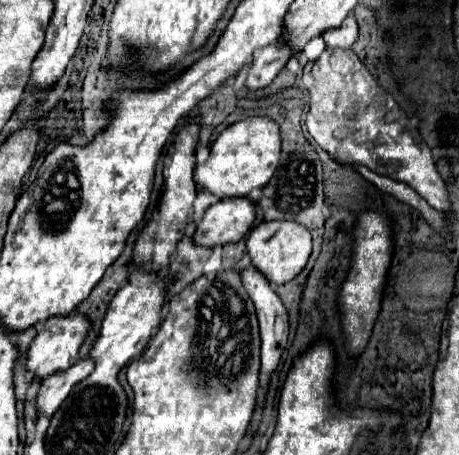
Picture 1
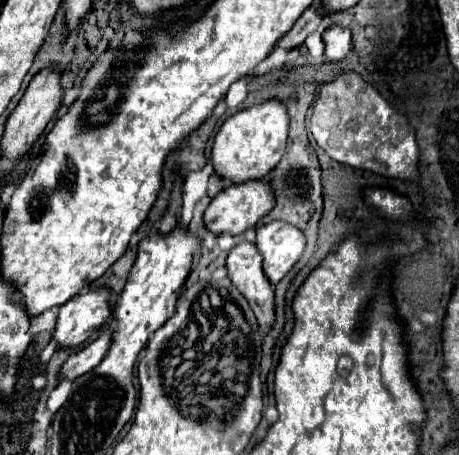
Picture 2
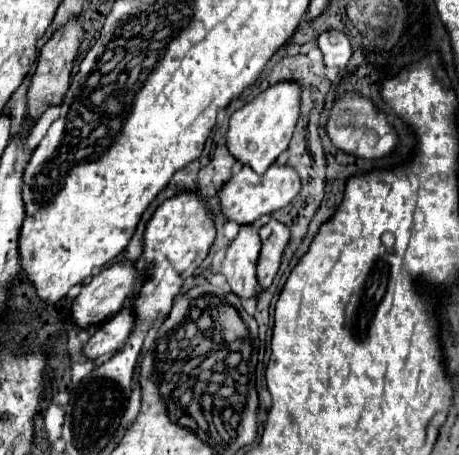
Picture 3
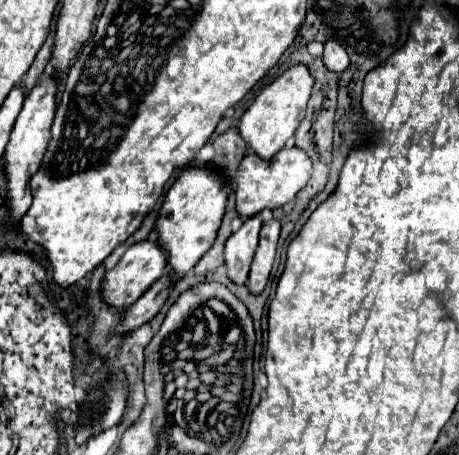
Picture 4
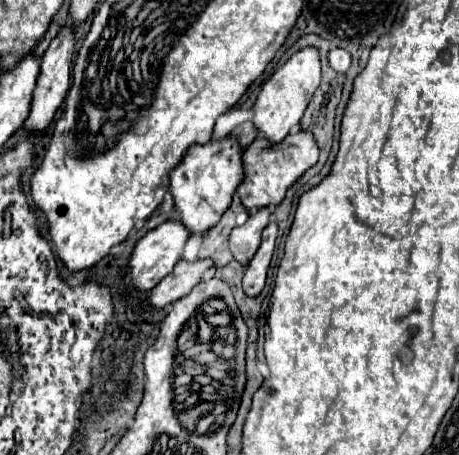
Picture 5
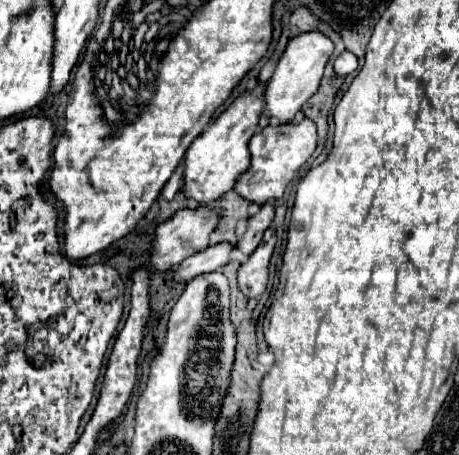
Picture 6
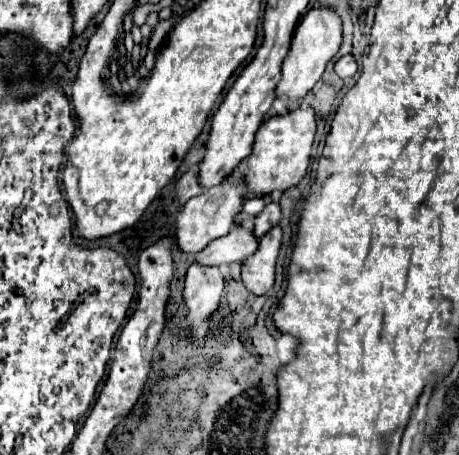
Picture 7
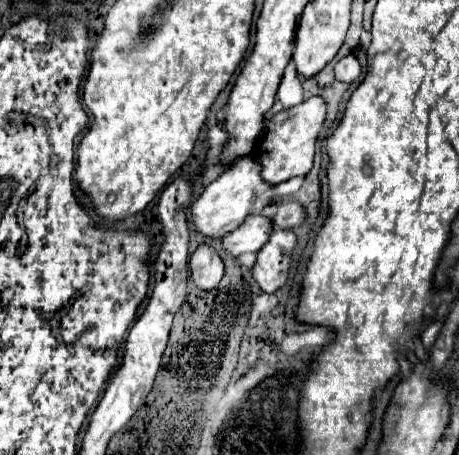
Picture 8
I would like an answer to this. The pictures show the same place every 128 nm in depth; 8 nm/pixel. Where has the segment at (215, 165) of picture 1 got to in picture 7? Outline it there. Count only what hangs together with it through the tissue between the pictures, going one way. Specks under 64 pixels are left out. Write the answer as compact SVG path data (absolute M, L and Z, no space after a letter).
M314 6L310 8L298 22L290 52L282 64L282 80L278 82L276 96L288 96L290 102L300 100L312 90L312 86L322 78L326 64L334 58L342 44L342 20L340 14L330 6Z

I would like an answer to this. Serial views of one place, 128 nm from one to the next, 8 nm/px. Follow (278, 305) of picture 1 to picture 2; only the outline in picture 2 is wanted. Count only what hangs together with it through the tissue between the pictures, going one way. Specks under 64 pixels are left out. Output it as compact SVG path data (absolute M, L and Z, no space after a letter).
M248 240L238 242L226 258L226 270L232 284L256 314L260 330L268 332L274 322L274 288L262 272L262 256L256 244Z

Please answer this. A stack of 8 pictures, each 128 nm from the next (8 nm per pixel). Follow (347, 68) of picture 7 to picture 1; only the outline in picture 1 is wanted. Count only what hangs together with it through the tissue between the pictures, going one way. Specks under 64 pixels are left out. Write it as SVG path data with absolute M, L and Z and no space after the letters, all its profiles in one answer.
M350 16L342 22L340 28L330 28L328 32L324 32L322 38L328 48L350 48L356 42L356 36L358 36L358 24Z

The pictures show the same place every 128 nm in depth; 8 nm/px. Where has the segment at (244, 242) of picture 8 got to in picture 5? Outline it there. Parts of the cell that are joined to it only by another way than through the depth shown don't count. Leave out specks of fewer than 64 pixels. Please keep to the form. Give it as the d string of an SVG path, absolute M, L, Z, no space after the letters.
M204 258L204 260L194 260L194 262L188 262L188 260L180 260L172 274L168 274L150 294L150 304L156 306L156 308L162 308L166 304L172 304L176 302L178 298L186 296L190 292L192 286L196 286L202 276L206 272L214 270L214 260L212 258Z

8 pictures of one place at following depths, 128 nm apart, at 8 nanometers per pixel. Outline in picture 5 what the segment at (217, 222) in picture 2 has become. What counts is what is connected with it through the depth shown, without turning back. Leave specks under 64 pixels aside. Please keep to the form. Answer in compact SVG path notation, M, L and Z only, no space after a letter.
M298 130L286 136L280 144L268 144L268 140L256 138L244 152L246 176L238 186L238 196L250 212L270 204L278 206L284 200L286 190L316 162L318 162L318 144L316 138L310 136L310 132Z

